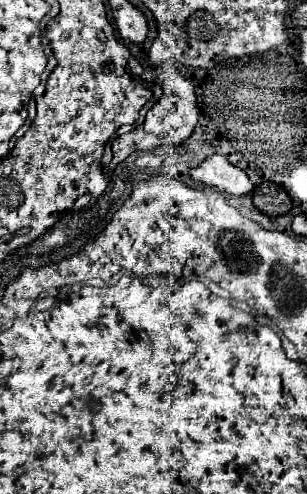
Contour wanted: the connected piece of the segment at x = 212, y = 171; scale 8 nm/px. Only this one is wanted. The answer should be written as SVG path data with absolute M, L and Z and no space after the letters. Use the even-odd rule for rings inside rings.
M213 154L205 158L199 166L195 166L191 170L191 178L195 182L215 186L217 190L227 192L231 196L241 196L253 190L249 176L241 168L233 166L225 156L219 154Z

